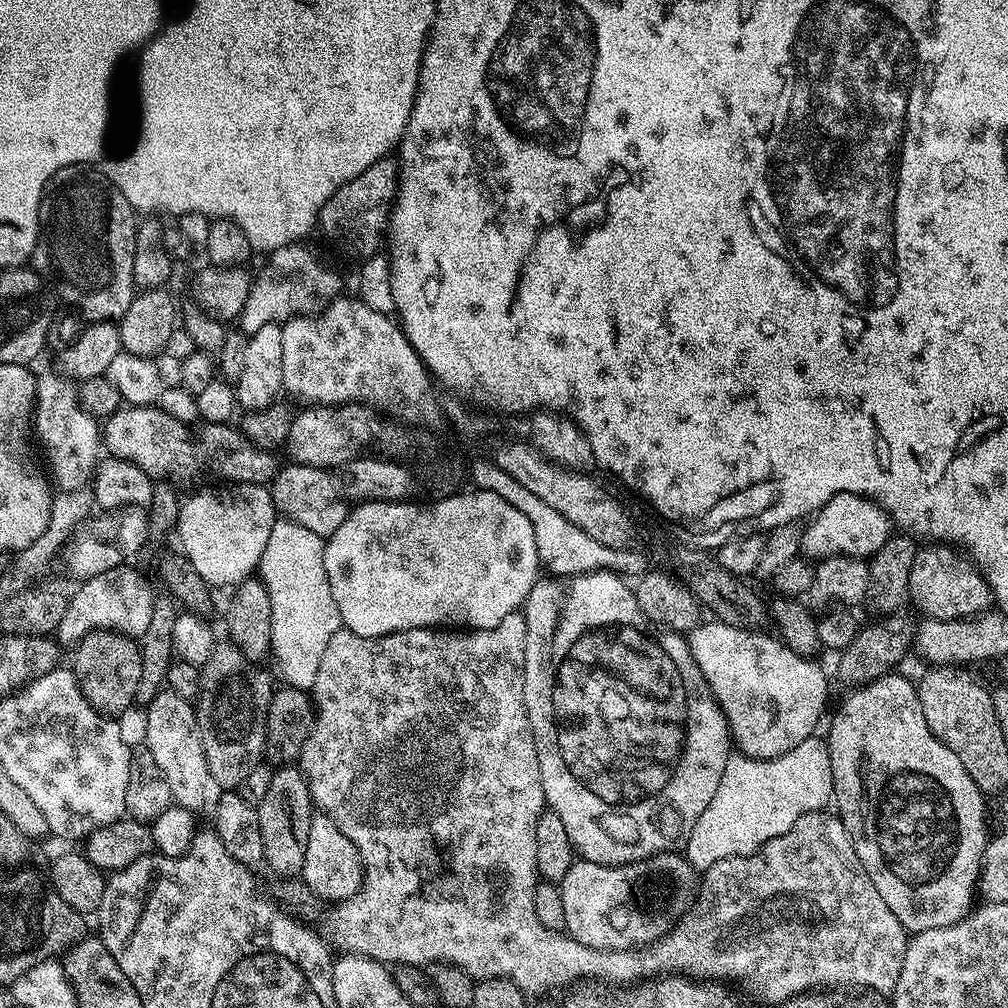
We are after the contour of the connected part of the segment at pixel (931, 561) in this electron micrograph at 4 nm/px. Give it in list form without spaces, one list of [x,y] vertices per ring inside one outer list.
[[[935,542],[916,549],[916,557],[910,570],[908,599],[911,607],[914,606],[921,612],[921,617],[930,620],[975,618],[989,611],[993,603],[992,590],[975,567],[970,566],[969,561],[953,547]]]

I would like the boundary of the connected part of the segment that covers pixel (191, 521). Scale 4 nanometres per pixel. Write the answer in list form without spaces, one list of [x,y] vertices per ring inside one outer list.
[[[228,484],[196,492],[180,506],[175,531],[180,531],[182,554],[210,586],[235,586],[259,569],[262,550],[274,530],[278,513],[271,491],[262,484]]]

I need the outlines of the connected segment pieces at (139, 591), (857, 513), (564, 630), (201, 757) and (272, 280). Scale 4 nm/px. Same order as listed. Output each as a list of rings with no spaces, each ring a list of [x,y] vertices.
[[[121,566],[106,570],[106,574],[94,574],[79,585],[76,593],[68,596],[66,614],[58,622],[54,636],[61,645],[75,646],[86,634],[105,628],[108,632],[121,632],[123,636],[141,637],[150,623],[154,596],[148,593],[144,580],[132,569]]]
[[[836,492],[834,498],[823,504],[803,525],[800,550],[812,562],[819,562],[831,556],[871,558],[878,550],[882,550],[893,532],[892,521],[873,500],[849,492]]]
[[[601,570],[587,572],[584,576],[549,575],[548,580],[544,579],[537,579],[536,585],[524,599],[522,611],[526,622],[526,714],[530,718],[530,730],[538,750],[538,770],[542,770],[545,805],[558,814],[558,818],[562,818],[562,826],[566,826],[566,834],[570,834],[573,849],[590,862],[610,866],[633,864],[663,852],[683,849],[684,843],[690,838],[690,830],[694,830],[694,822],[698,822],[702,814],[702,808],[710,806],[710,798],[714,798],[718,782],[722,782],[722,770],[726,770],[729,753],[734,748],[728,720],[718,706],[706,678],[702,678],[702,670],[698,670],[698,662],[694,662],[690,654],[687,639],[679,632],[672,632],[648,621],[638,606],[635,591],[623,575]]]
[[[170,690],[157,691],[147,701],[148,717],[144,720],[143,743],[154,754],[166,782],[170,785],[172,803],[197,814],[215,809],[221,794],[221,786],[214,782],[210,766],[206,766],[206,754],[202,750],[202,738],[198,734],[198,718],[193,701],[182,698]]]
[[[287,244],[265,259],[268,261],[260,273],[255,273],[250,298],[246,298],[246,306],[239,314],[239,331],[251,334],[267,324],[283,325],[284,321],[298,316],[311,316],[341,295],[339,274],[331,272],[306,245]]]

